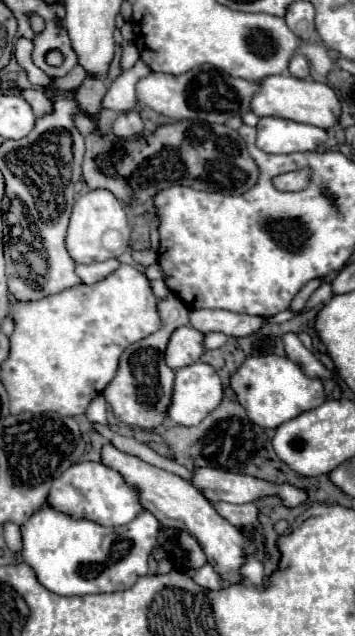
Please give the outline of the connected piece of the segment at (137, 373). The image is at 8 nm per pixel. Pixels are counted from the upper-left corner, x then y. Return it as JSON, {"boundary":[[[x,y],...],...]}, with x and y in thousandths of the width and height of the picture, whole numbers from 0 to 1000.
{"boundary":[[[476,464],[470,470],[448,473],[448,492],[454,492],[454,514],[448,520],[425,524],[420,530],[375,539],[358,546],[335,564],[335,580],[324,596],[301,605],[301,621],[290,612],[296,631],[313,637],[318,653],[369,668],[369,671],[403,671],[403,675],[442,675],[448,668],[465,668],[470,659],[470,643],[487,627],[487,599],[493,599],[493,583],[470,577],[459,558],[476,539],[476,530],[487,520],[510,511],[532,508],[532,486],[493,467]]]}

